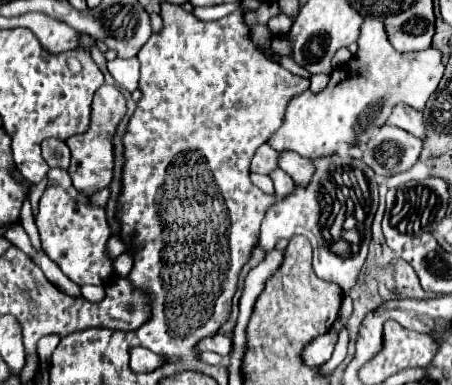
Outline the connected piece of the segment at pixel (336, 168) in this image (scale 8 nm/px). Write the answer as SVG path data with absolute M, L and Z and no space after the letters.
M337 154L315 160L315 168L315 176L307 188L297 186L291 196L277 200L277 204L269 208L261 224L257 246L267 254L281 238L291 240L297 234L311 238L311 242L319 248L315 250L315 266L319 266L317 276L337 282L345 294L349 294L349 290L357 284L357 276L365 264L371 242L371 222L379 204L375 172L363 160L339 158Z

